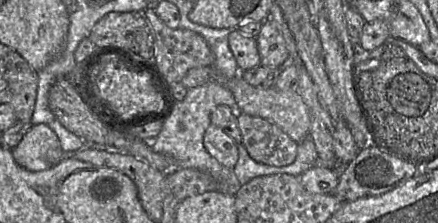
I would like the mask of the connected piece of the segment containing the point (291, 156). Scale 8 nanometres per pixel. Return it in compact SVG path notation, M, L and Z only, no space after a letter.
M238 113L237 122L241 144L256 162L281 167L296 159L299 144L274 123L244 113Z

